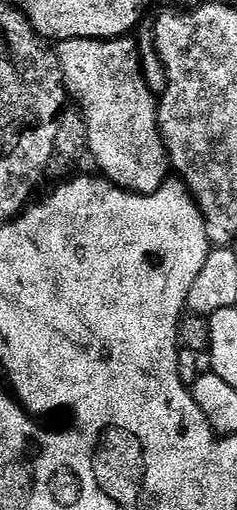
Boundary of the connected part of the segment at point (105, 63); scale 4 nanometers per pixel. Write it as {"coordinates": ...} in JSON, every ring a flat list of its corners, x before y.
{"coordinates":[[134,36,116,37,113,41,69,39,57,45,63,81,68,94,77,100,89,123,89,153,100,165,108,181,129,193,155,193,169,180,169,158,163,135,159,131,159,101,151,94,143,78,143,65,139,62,139,45]]}

